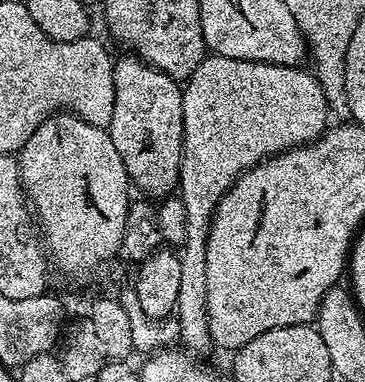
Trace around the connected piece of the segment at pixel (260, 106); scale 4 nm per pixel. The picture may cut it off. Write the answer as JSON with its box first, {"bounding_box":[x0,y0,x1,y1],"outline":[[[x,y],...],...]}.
{"bounding_box":[174,54,330,353],"outline":[[[209,54],[202,61],[202,65],[198,67],[196,72],[187,79],[183,84],[182,90],[182,161],[180,162],[180,181],[178,184],[178,196],[185,206],[186,211],[186,237],[185,241],[178,248],[178,256],[182,265],[182,278],[178,288],[178,301],[174,312],[174,322],[177,327],[178,343],[183,350],[189,353],[197,353],[196,351],[213,350],[214,344],[210,337],[210,325],[208,321],[208,310],[206,309],[206,241],[210,233],[210,225],[212,224],[212,214],[216,212],[216,206],[222,201],[224,194],[227,193],[237,179],[251,167],[257,167],[259,163],[266,159],[272,158],[274,155],[280,155],[283,151],[290,151],[293,147],[315,143],[321,135],[324,134],[328,123],[328,111],[330,104],[326,101],[322,85],[315,77],[311,70],[304,71],[297,67],[278,67],[269,63],[254,63],[242,61],[241,59],[231,59],[230,57],[222,57],[221,55]]]}

